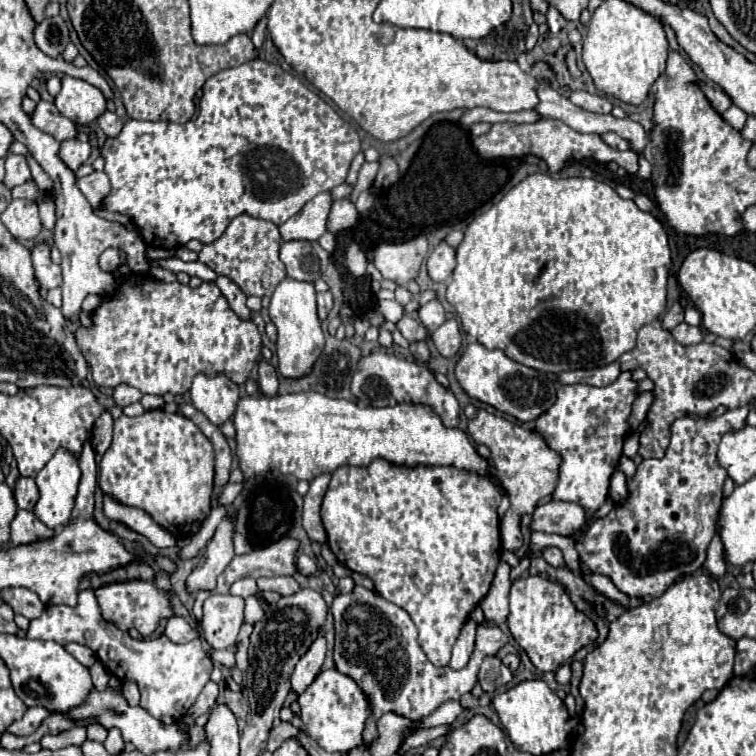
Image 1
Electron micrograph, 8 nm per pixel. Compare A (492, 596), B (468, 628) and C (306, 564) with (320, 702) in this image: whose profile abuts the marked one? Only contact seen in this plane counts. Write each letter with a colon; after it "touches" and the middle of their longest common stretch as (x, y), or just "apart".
A: apart
B: apart
C: apart

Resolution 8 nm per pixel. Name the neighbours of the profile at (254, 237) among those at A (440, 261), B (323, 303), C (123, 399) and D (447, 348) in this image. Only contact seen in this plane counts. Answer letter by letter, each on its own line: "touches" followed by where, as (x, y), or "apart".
A: apart
B: apart
C: apart
D: apart

